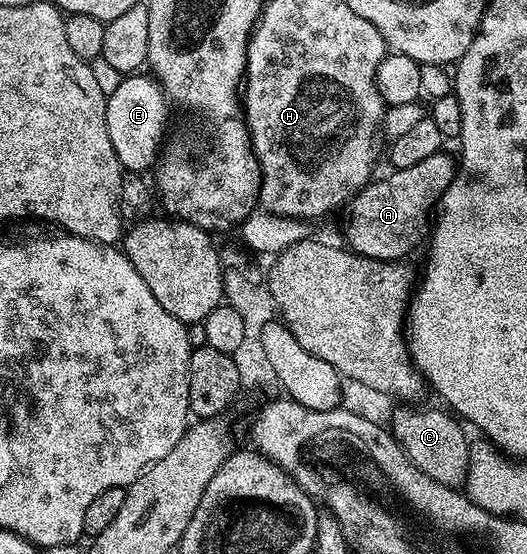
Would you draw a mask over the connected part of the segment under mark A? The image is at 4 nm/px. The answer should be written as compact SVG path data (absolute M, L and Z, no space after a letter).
M447 152L429 156L411 168L392 170L385 178L377 177L363 186L347 203L348 219L342 227L347 249L370 260L400 262L430 234L430 215L456 175L457 163Z

